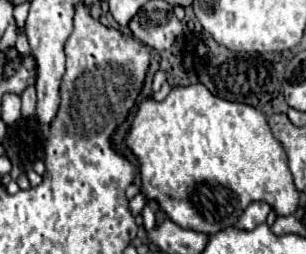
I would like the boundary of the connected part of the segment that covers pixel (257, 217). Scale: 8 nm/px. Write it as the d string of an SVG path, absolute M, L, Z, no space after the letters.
M255 201L255 203L251 203L251 205L243 211L243 215L241 215L239 221L237 221L237 227L241 227L241 229L253 229L255 225L265 223L269 211L271 211L271 205L269 205L269 203L265 203L265 201Z

